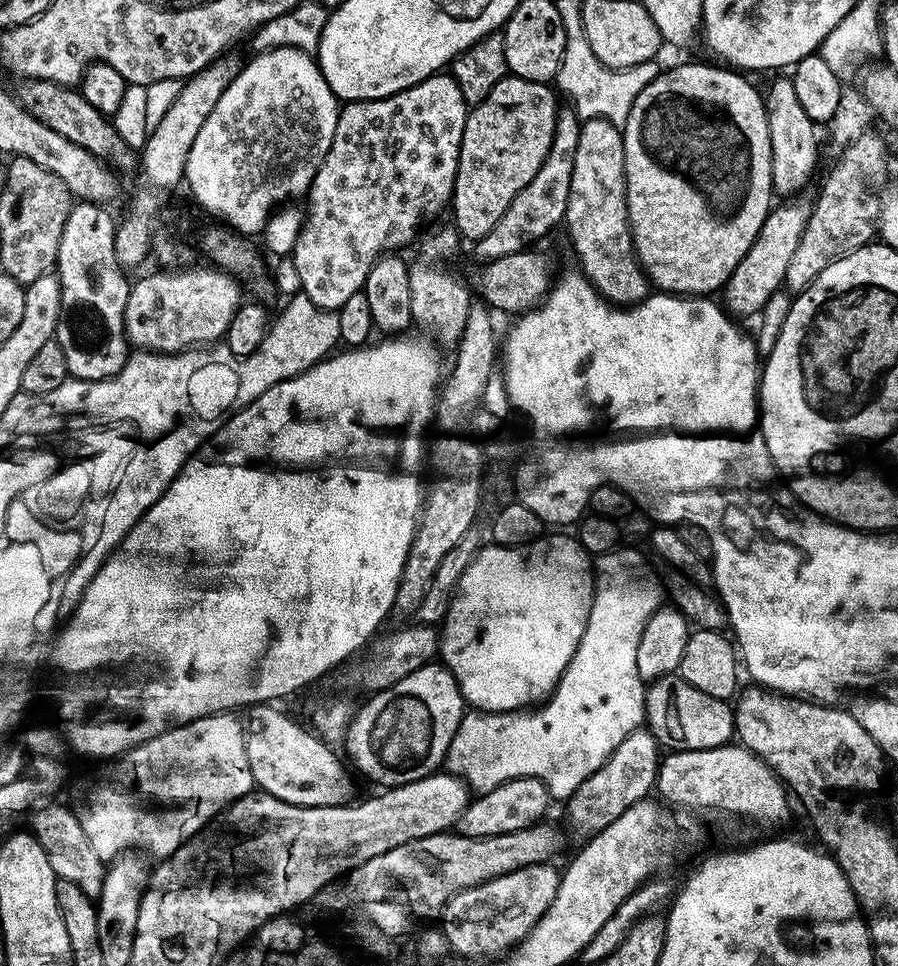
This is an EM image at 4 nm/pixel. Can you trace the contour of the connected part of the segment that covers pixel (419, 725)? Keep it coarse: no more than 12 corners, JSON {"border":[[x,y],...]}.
{"border":[[427,664],[355,709],[343,743],[362,775],[425,780],[466,711]]}

